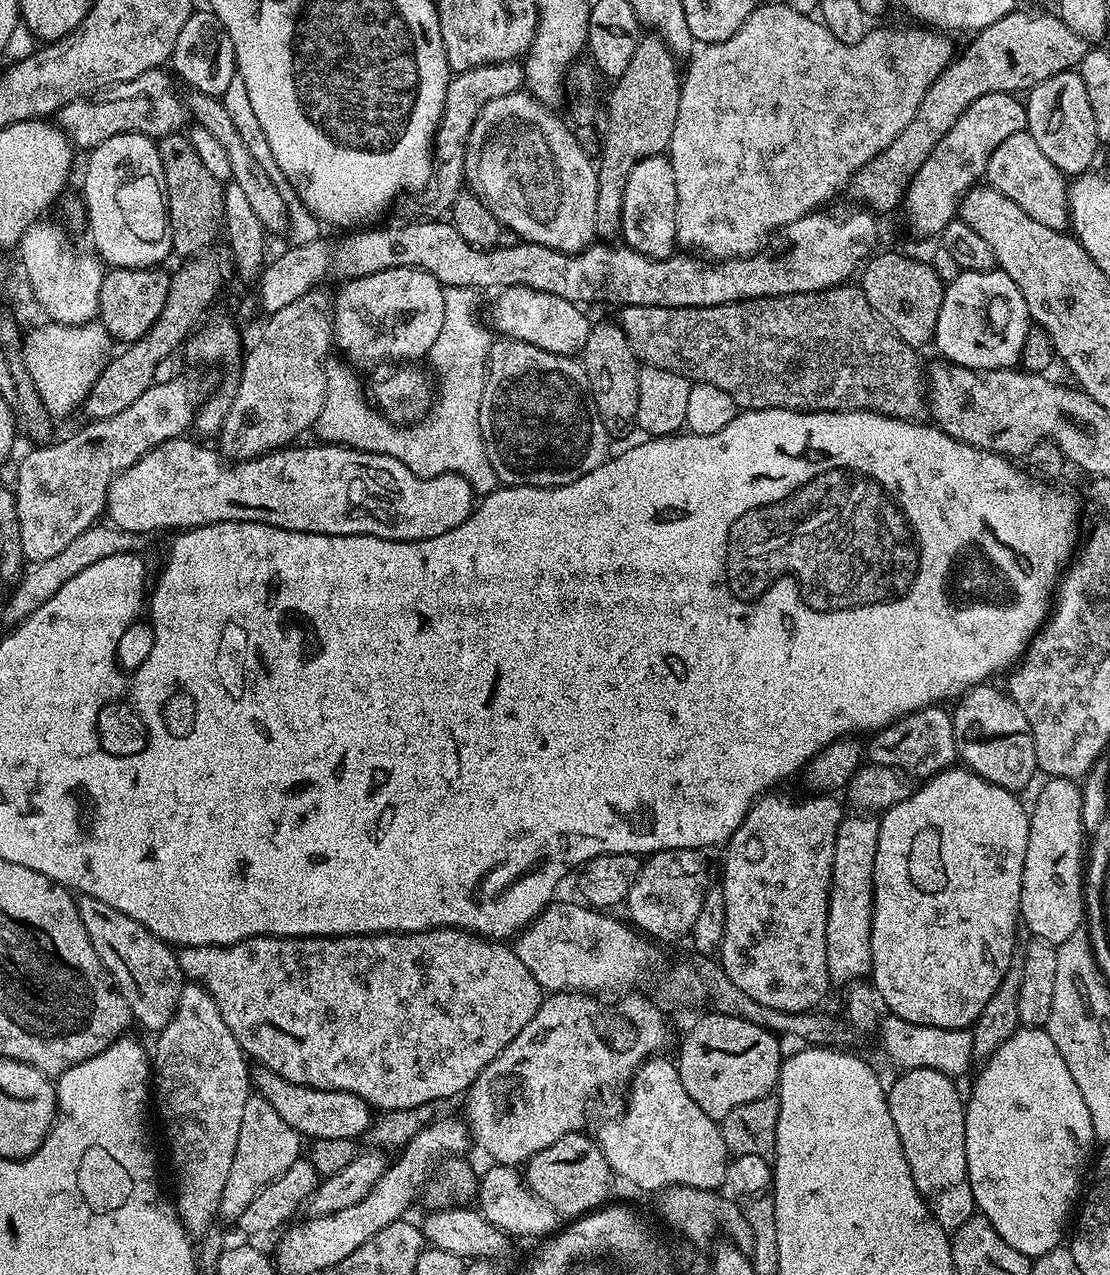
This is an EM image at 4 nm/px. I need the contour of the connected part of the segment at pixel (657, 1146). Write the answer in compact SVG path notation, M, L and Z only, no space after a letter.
M657 1054L644 1061L644 1065L633 1076L627 1093L628 1109L601 1130L598 1143L606 1162L621 1181L629 1180L634 1187L641 1188L644 1192L656 1194L671 1185L696 1187L712 1192L723 1189L730 1153L720 1133L719 1123L711 1120L698 1106L698 1102L694 1102L694 1098L686 1094L679 1067L673 1061L671 1064L670 1061L663 1060L664 1058Z

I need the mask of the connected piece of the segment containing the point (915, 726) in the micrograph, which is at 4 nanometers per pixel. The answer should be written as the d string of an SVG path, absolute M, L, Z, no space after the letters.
M933 706L901 716L895 724L888 724L871 737L866 744L866 756L878 766L895 768L909 778L931 778L957 763L952 712L944 706Z

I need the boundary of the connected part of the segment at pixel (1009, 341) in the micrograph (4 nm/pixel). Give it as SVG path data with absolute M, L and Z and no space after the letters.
M999 270L990 272L955 273L957 276L947 281L942 298L942 310L938 310L938 326L934 348L937 348L943 359L954 364L978 370L998 370L999 368L1016 368L1022 354L1022 342L1026 342L1026 330L1030 323L1026 298L1022 298L1022 290L1018 290L1015 282Z

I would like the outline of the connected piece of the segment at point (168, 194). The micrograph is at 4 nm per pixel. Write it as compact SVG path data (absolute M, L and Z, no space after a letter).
M171 134L159 137L156 149L164 171L164 197L168 199L168 226L172 229L172 252L180 258L193 256L213 243L224 219L225 185L210 170L206 170L198 150L187 135Z

